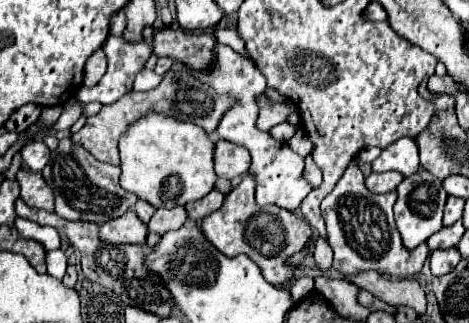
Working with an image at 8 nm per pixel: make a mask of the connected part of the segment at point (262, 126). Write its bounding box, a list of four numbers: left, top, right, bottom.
[256,95,295,132]

